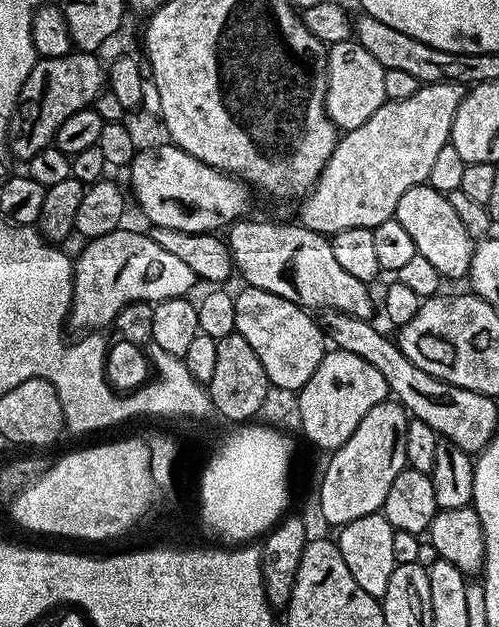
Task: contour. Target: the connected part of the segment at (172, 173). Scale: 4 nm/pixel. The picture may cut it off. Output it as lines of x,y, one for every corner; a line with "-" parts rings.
163,142
157,148
144,148
141,147
137,151
135,158
132,159
130,165
130,171
132,171
132,192
130,188
130,196
136,199
138,207
144,211
144,216
149,220
149,225
152,228
165,228
166,230
182,230
183,232
210,232
215,233
216,228
221,230
227,229
229,226
236,223
237,220
241,219
245,215
244,212
248,208
248,192
250,193
249,185
245,184
242,180
237,180
235,176
229,176
227,172
220,172
217,168
212,168
209,164
204,162
198,162
198,158
194,158
190,154
186,154
186,150
182,150
177,144
171,142

